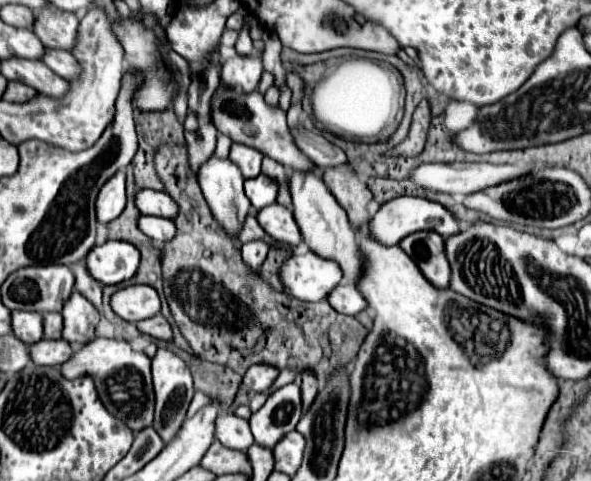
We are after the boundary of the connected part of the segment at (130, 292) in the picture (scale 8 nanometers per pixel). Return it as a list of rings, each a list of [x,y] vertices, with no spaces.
[[[129,285],[111,295],[111,309],[125,321],[137,323],[157,315],[161,309],[159,295],[149,285]]]

